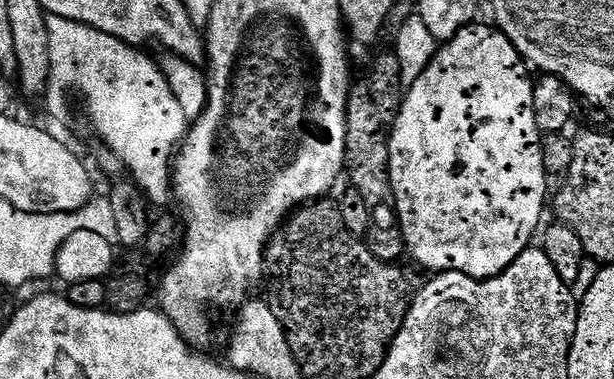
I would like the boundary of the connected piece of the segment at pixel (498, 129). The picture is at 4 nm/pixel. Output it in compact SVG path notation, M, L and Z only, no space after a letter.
M473 23L449 41L443 42L426 71L418 75L413 85L407 86L404 100L400 103L400 111L390 125L388 146L390 179L396 196L396 215L410 257L412 253L413 259L422 268L432 269L436 273L461 273L485 281L487 277L497 277L499 273L506 271L506 267L510 267L510 263L514 263L514 259L518 259L518 255L522 255L522 251L533 244L532 236L535 235L536 228L537 233L541 228L540 216L544 213L544 196L548 193L550 181L544 176L544 164L540 154L542 134L534 123L534 81L531 76L528 78L529 66L505 33L501 33L499 28L487 29L480 24Z

